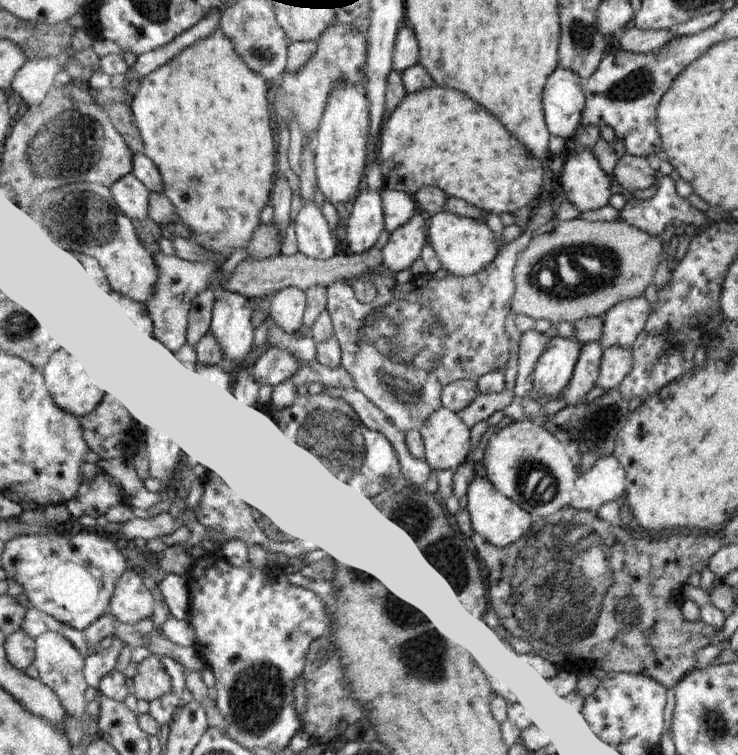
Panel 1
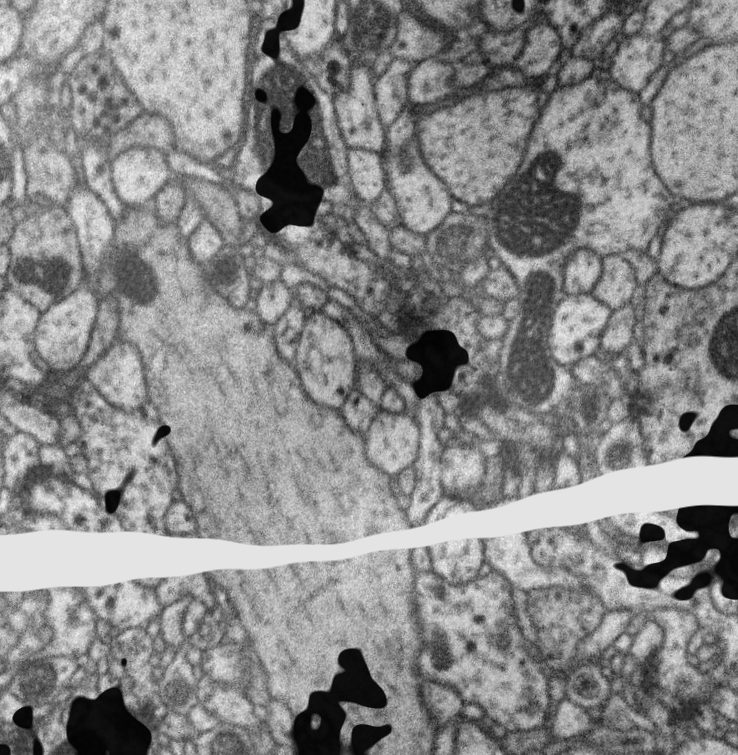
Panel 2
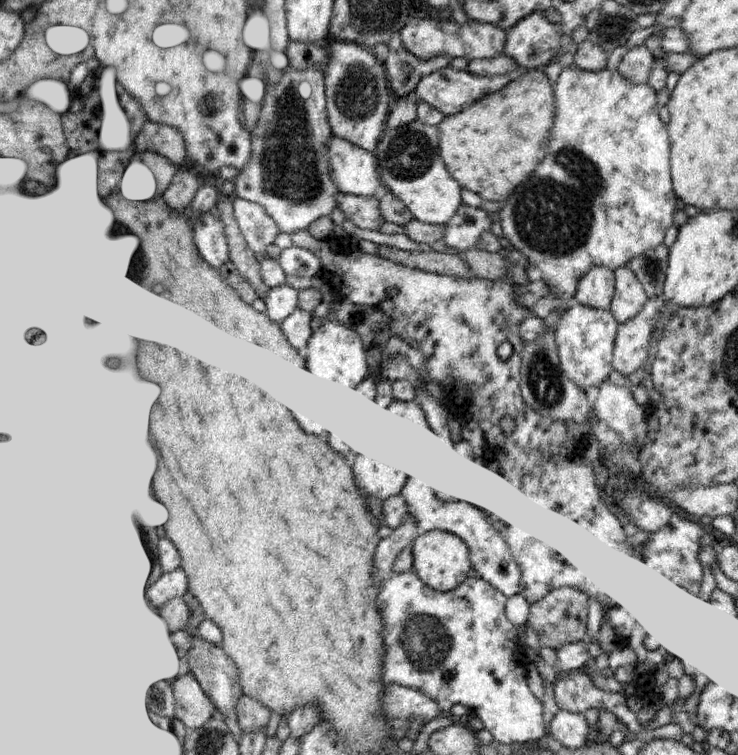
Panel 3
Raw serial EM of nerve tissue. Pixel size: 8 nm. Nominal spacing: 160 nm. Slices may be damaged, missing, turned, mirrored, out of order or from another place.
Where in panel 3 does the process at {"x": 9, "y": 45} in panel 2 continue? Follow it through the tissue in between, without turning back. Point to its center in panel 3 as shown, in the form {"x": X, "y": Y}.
{"x": 0, "y": 33}

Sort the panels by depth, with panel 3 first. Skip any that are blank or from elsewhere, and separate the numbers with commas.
3, 2, 1

